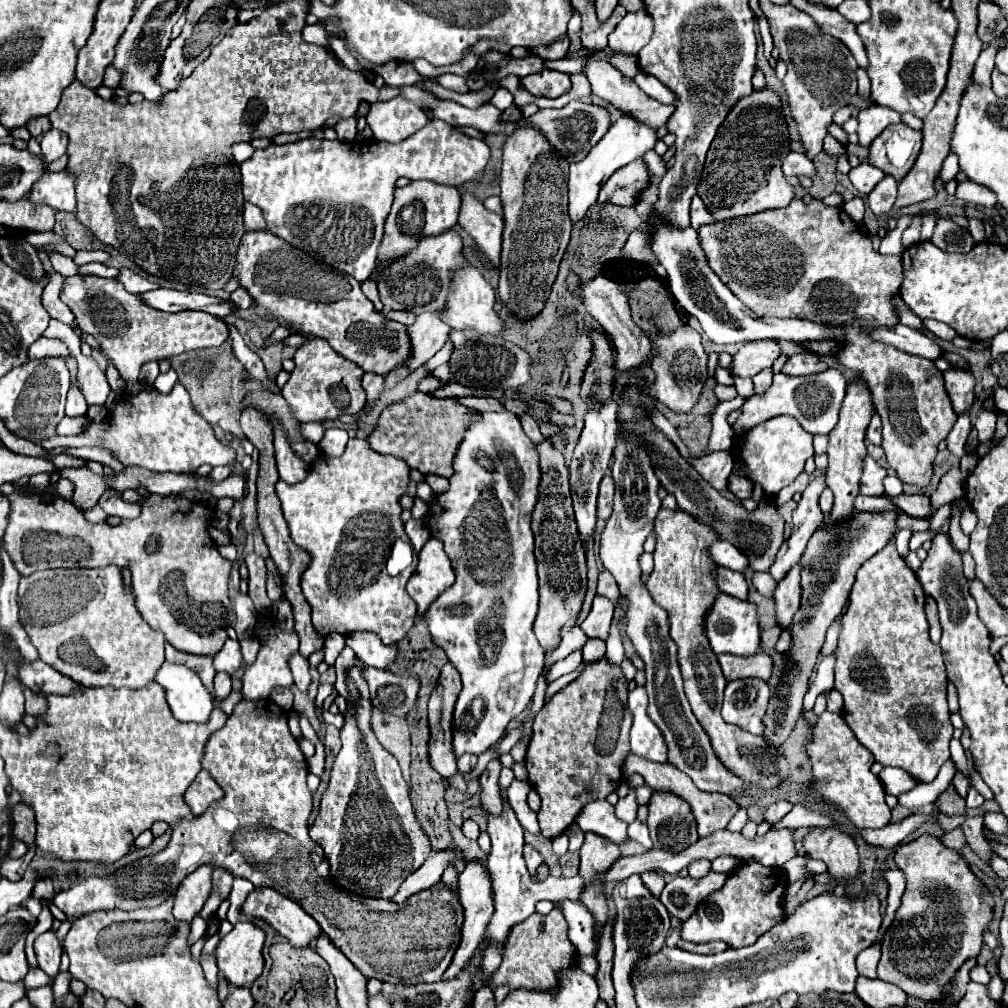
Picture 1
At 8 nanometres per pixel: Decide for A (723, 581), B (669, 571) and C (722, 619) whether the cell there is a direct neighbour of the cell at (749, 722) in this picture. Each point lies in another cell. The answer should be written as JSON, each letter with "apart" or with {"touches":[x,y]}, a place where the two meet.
{"A":"apart","B":{"touches":[732,723]},"C":"apart"}

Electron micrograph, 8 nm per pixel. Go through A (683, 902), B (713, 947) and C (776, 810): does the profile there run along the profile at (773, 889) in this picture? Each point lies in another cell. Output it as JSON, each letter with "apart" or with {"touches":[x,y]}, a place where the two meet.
{"A":{"touches":[693,912]},"B":{"touches":[706,942]},"C":"apart"}

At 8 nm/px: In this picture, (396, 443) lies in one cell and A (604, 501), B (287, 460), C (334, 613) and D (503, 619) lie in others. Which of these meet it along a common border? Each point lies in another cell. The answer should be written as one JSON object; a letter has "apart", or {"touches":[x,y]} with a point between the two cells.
{"A":"apart","B":"apart","C":{"touches":[387,454]},"D":{"touches":[458,445]}}

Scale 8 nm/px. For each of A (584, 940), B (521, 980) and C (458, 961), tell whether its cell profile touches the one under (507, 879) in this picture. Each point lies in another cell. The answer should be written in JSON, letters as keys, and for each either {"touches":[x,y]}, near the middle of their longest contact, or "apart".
{"A":{"touches":[569,899]},"B":{"touches":[505,942]},"C":{"touches":[492,902]}}

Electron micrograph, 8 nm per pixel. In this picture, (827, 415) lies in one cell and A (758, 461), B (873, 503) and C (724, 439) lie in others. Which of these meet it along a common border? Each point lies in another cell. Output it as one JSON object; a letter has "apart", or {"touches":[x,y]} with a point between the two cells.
{"A":{"touches":[777,416]},"B":"apart","C":{"touches":[733,431]}}

